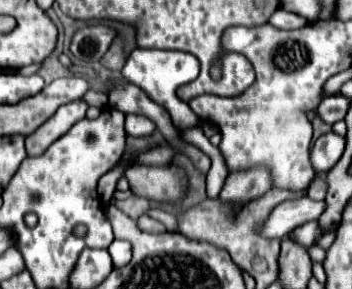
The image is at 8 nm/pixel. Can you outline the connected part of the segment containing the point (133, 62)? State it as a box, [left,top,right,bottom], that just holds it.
[122,49,200,131]

